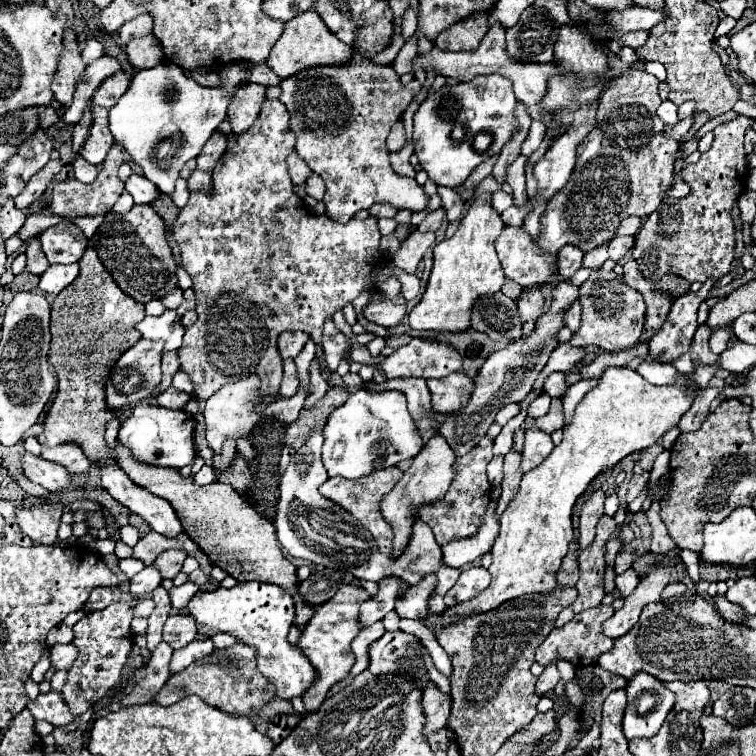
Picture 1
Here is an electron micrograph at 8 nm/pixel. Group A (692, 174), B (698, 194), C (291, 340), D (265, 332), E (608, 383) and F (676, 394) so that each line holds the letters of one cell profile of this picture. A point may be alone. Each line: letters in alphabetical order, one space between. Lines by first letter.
A B
C
D
E F

